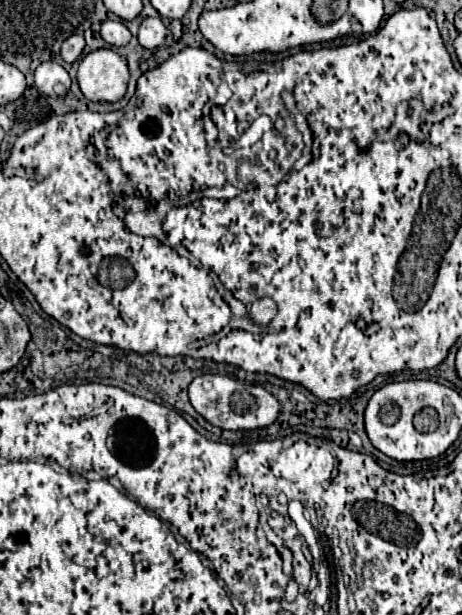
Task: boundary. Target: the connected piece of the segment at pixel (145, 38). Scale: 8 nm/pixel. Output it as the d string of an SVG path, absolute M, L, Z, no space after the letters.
M146 17L140 23L140 31L138 31L138 41L144 49L156 49L164 43L166 39L166 27L160 19L156 17Z

